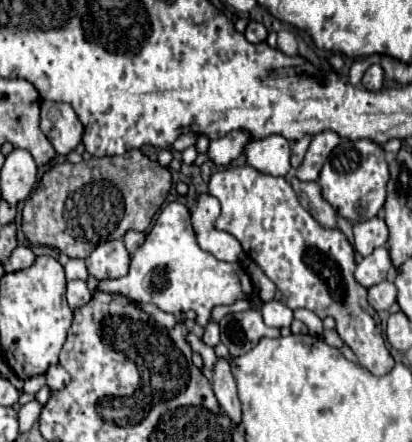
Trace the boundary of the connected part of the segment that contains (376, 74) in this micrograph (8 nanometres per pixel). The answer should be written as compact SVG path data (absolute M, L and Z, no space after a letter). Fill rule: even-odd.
M371 65L363 75L363 85L369 91L379 91L383 87L383 69L381 65Z

